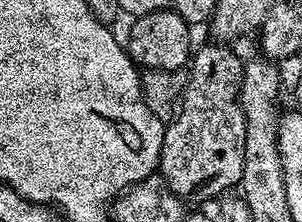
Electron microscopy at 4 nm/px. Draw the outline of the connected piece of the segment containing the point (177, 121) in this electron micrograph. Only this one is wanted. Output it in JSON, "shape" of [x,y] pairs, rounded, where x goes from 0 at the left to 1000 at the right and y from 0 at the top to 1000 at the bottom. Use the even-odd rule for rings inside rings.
{"shape":[[[732,189],[689,194],[669,216],[662,203],[632,257],[626,365],[573,536],[556,545],[533,662],[526,784],[553,838],[566,838],[566,856],[616,910],[692,901],[702,883],[728,887],[781,851],[798,820],[811,725],[811,518],[798,473],[798,356],[811,293],[801,257],[785,257],[758,221],[768,212]]]}

